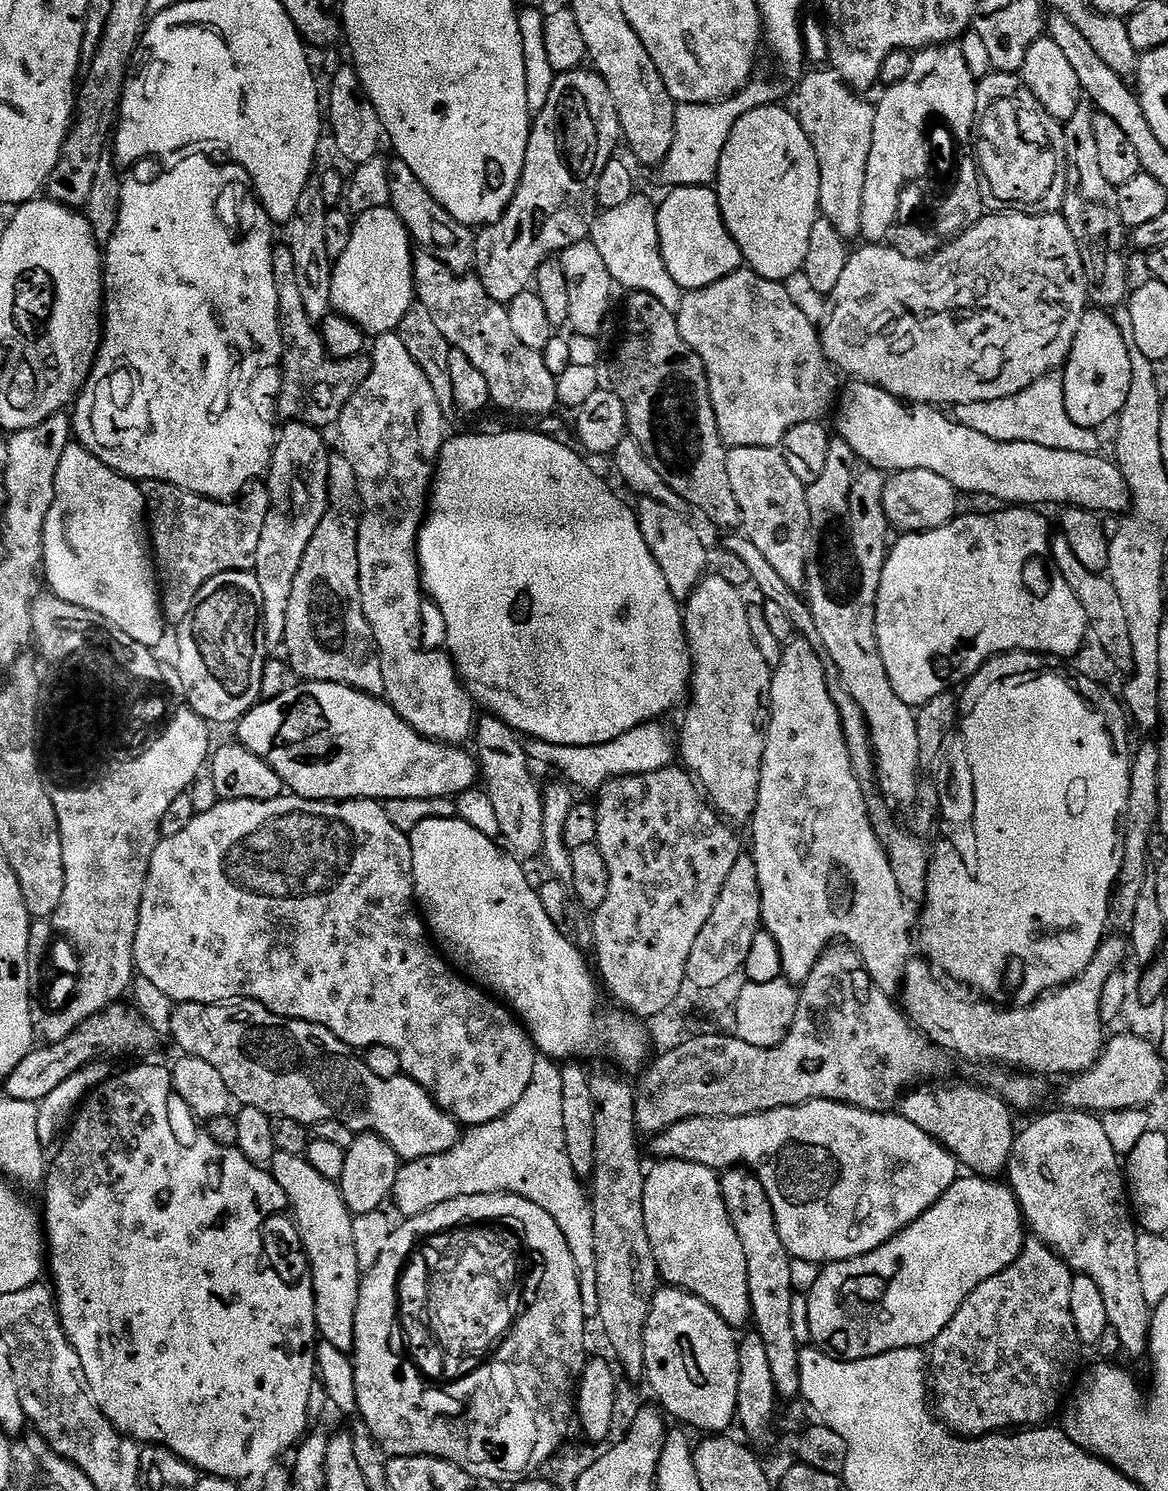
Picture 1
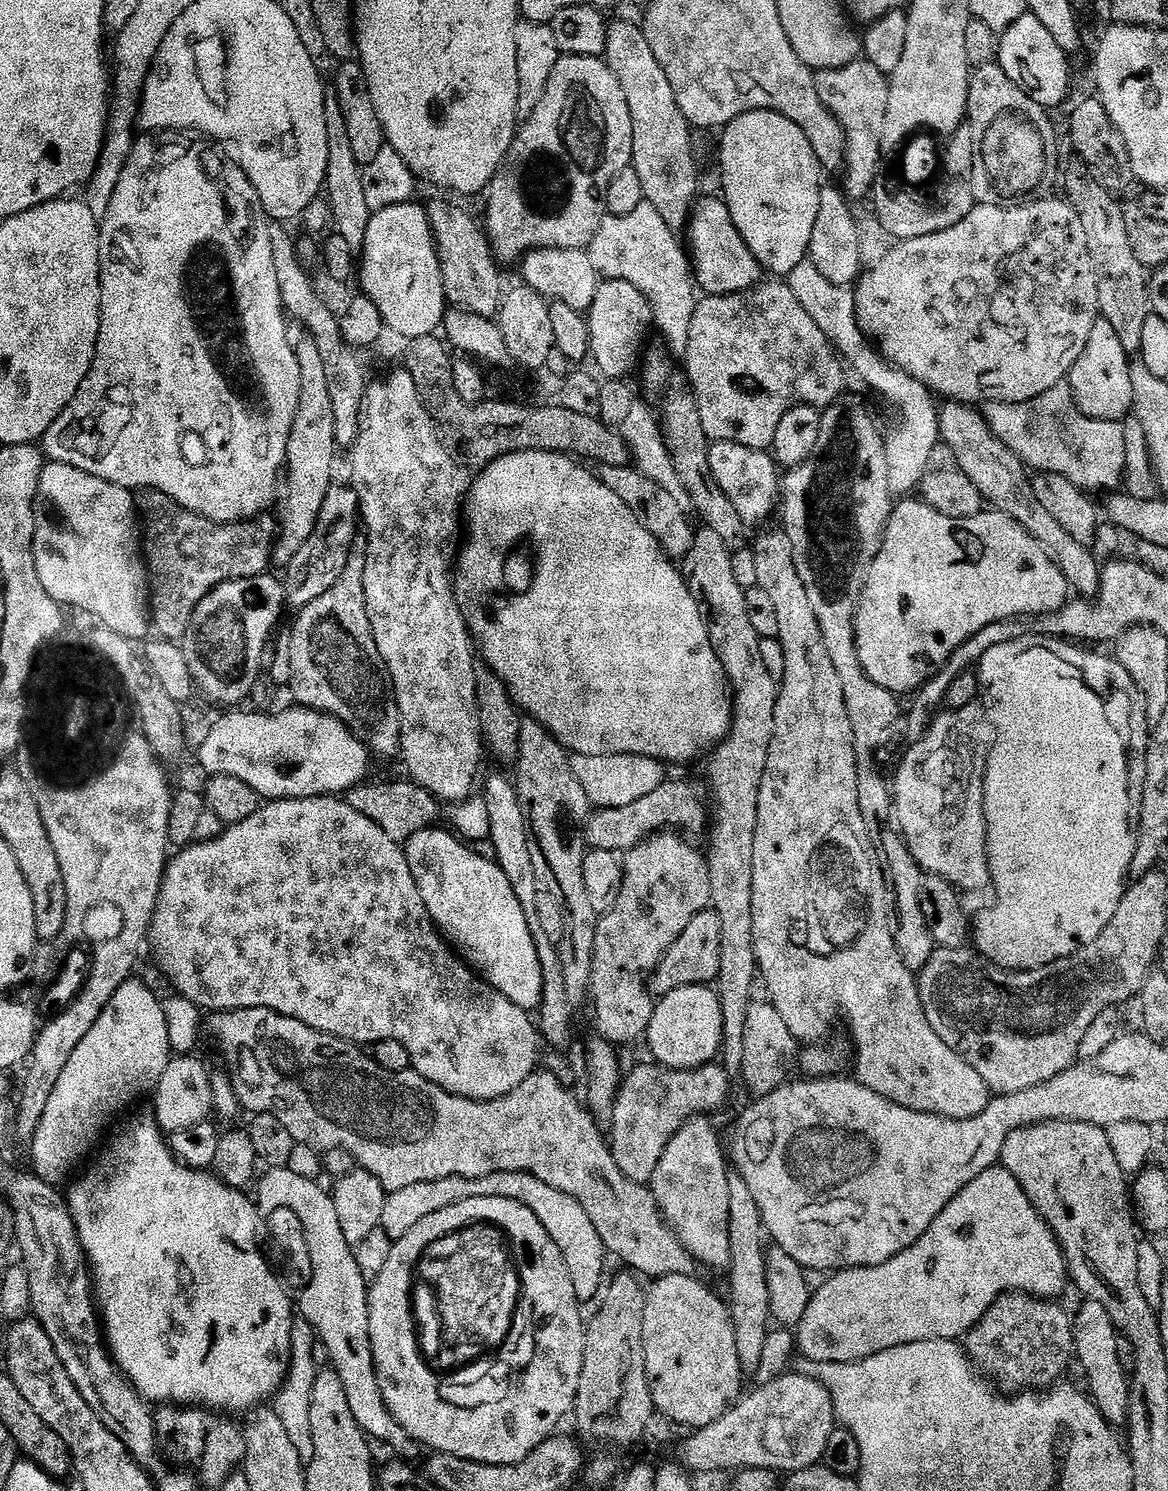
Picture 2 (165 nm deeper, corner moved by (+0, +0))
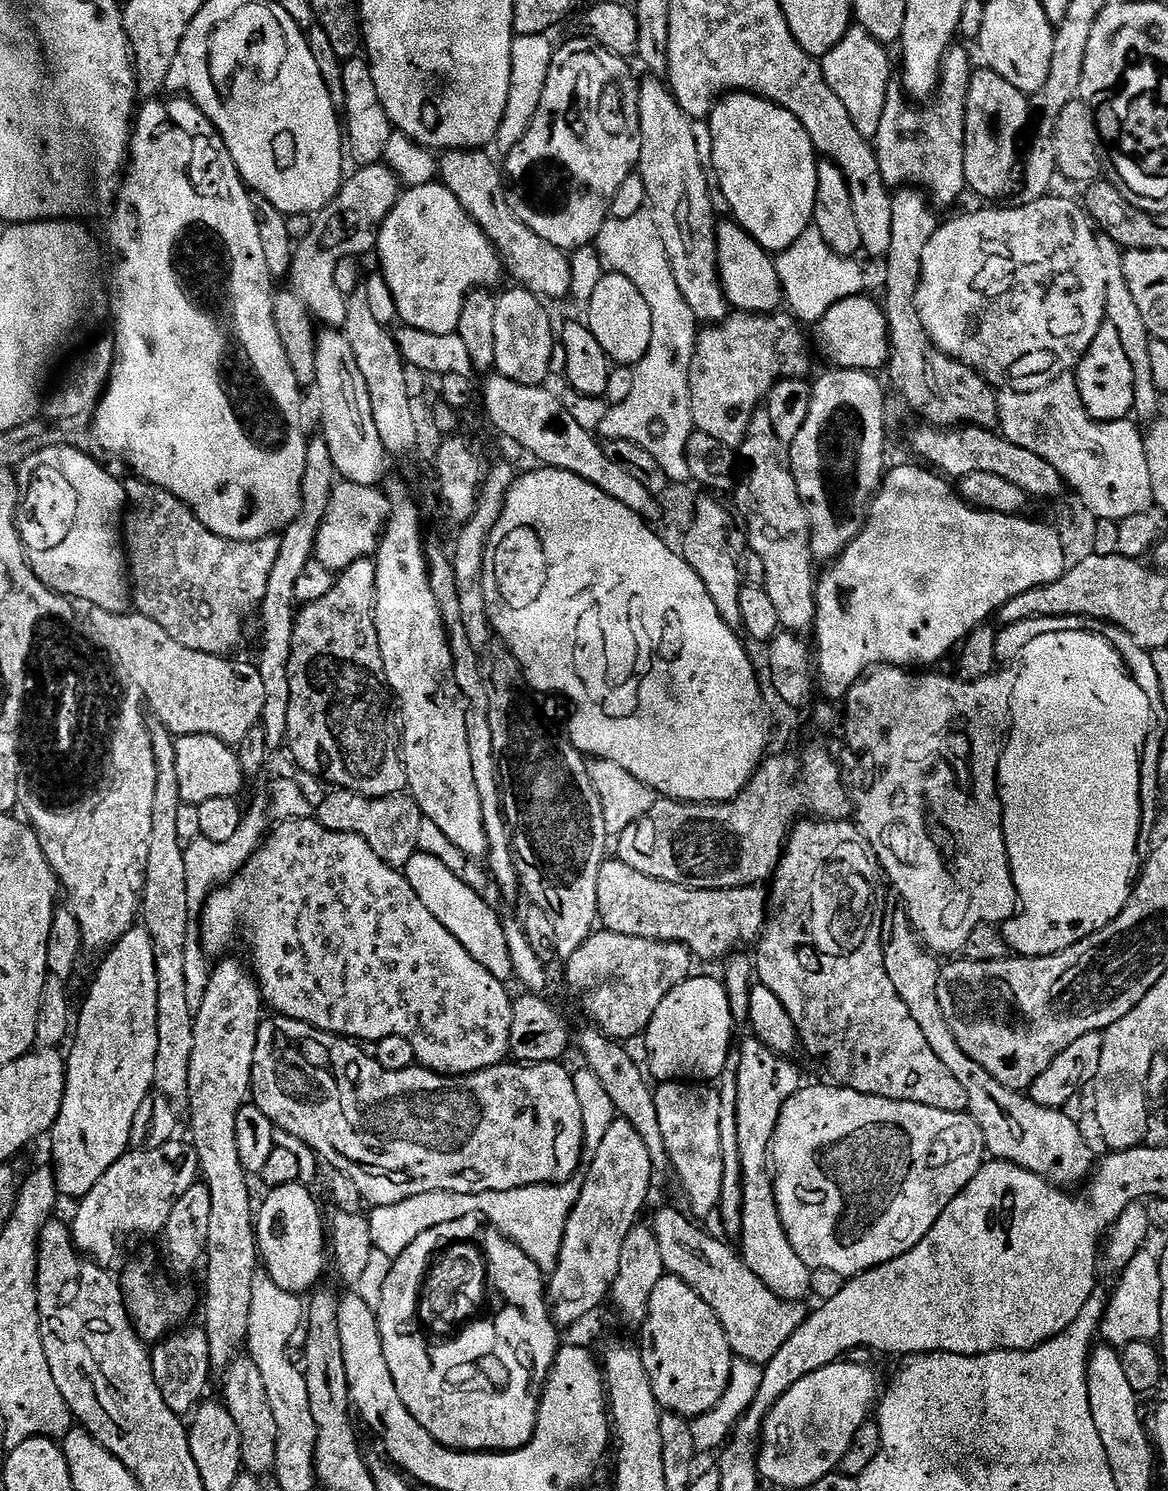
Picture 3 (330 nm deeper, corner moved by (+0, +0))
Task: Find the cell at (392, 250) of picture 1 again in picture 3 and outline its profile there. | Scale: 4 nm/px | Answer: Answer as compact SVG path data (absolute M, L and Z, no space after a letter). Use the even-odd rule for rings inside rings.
M439 182L401 191L394 210L390 210L382 226L375 251L380 252L379 271L394 294L399 323L426 330L430 334L455 332L469 292L492 286L488 284L498 283L500 272L502 276L502 261L495 246L488 241L478 222L474 222L474 218L462 210L462 202L458 202L448 187Z

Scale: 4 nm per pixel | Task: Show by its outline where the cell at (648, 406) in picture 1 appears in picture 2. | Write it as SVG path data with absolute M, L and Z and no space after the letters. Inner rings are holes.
M649 347L642 357L642 373L644 372L644 388L657 400L658 415L662 421L664 438L668 441L668 449L674 462L674 470L678 470L678 478L682 478L682 486L686 486L686 494L690 494L690 502L696 507L695 515L701 516L703 527L714 530L718 538L722 538L729 546L735 545L746 525L738 518L738 510L734 510L730 498L722 494L722 486L714 482L714 474L710 474L709 438L706 430L702 430L702 418L698 414L696 396L692 392L687 375L670 358L667 347Z

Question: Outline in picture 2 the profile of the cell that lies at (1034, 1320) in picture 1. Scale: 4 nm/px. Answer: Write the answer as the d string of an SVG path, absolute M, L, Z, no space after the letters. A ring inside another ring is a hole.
M1005 1292L968 1332L968 1359L985 1373L988 1371L989 1377L996 1376L995 1383L1008 1394L1047 1390L1063 1381L1064 1371L1074 1364L1074 1320L1070 1312L1056 1304L1059 1303L1041 1300L1026 1292Z

